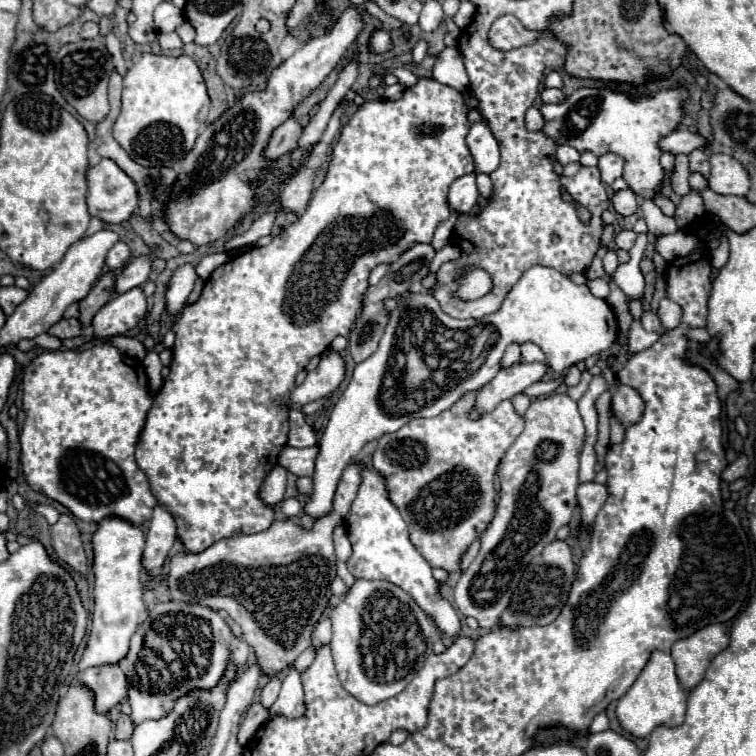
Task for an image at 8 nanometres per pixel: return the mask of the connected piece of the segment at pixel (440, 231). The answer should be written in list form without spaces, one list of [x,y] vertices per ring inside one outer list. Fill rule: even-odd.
[[[452,211],[450,217],[448,217],[448,221],[444,221],[444,223],[438,225],[438,229],[436,229],[436,233],[434,233],[434,239],[432,239],[432,247],[440,249],[444,243],[450,241],[450,235],[452,235],[452,229],[454,229],[458,217],[460,217],[460,213],[454,213],[454,211]]]

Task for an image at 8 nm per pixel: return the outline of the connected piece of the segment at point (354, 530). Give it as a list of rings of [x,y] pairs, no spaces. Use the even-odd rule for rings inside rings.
[[[374,469],[362,471],[362,485],[352,503],[350,515],[346,519],[346,531],[352,543],[352,557],[348,559],[348,571],[356,579],[382,579],[398,585],[406,593],[414,597],[414,601],[434,619],[438,629],[450,637],[456,637],[460,631],[460,619],[456,609],[440,597],[438,583],[432,577],[432,567],[426,559],[416,551],[416,547],[408,539],[408,527],[398,513],[398,509],[388,501],[384,477]]]

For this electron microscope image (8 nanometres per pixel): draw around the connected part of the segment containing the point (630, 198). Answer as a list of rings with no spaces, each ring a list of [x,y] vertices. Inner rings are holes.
[[[624,189],[624,191],[616,191],[614,197],[612,197],[612,207],[616,209],[616,213],[620,215],[632,215],[638,207],[636,203],[636,195],[630,191],[630,189]]]

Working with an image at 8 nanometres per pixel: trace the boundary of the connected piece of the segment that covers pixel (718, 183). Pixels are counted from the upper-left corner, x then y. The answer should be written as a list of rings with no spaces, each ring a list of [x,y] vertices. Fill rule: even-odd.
[[[712,153],[708,187],[720,195],[744,197],[750,189],[750,179],[748,179],[746,169],[736,159],[722,153]]]

